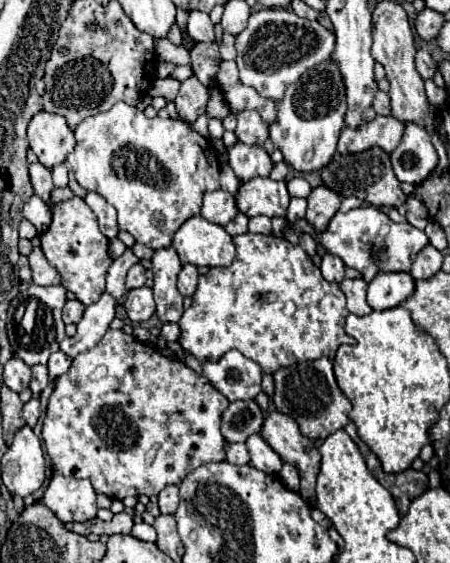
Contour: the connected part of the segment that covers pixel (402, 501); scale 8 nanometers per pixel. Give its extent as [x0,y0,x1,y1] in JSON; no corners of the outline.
[345,423,427,515]

